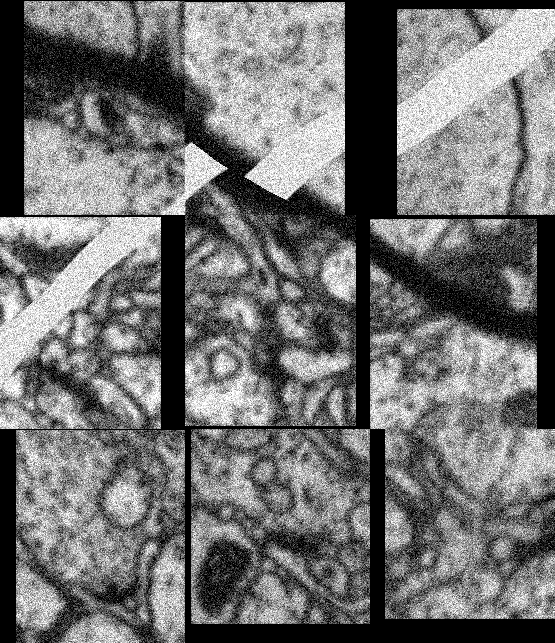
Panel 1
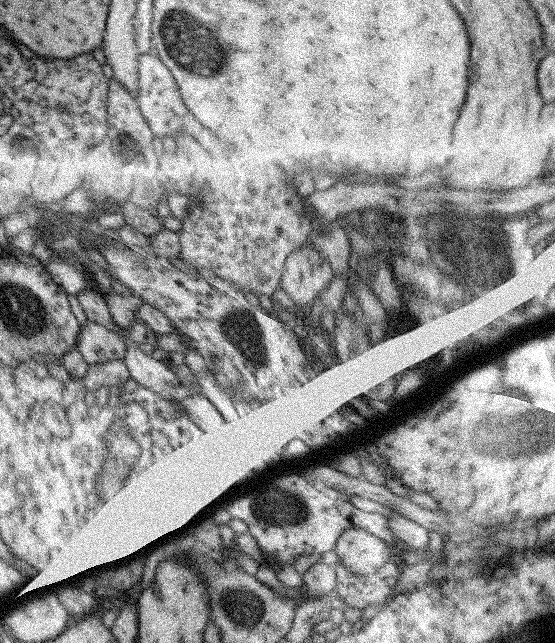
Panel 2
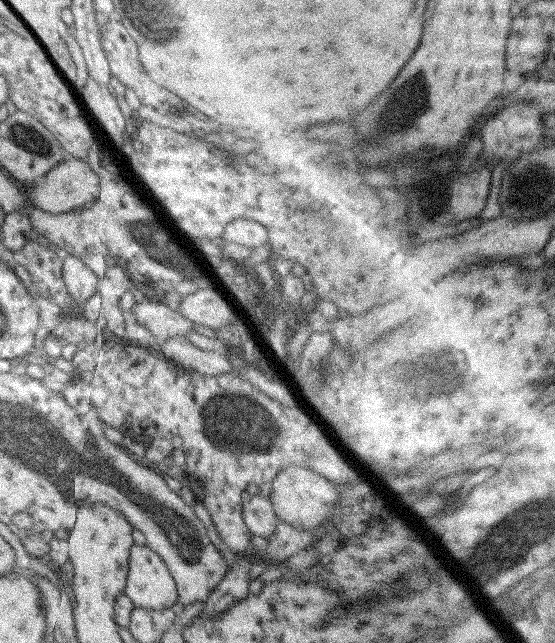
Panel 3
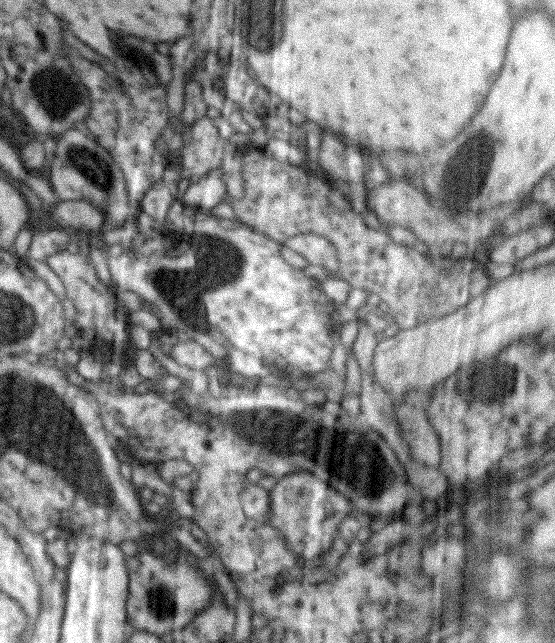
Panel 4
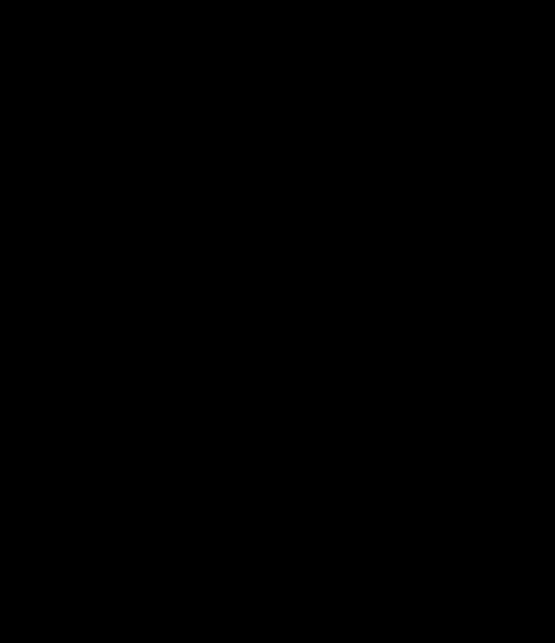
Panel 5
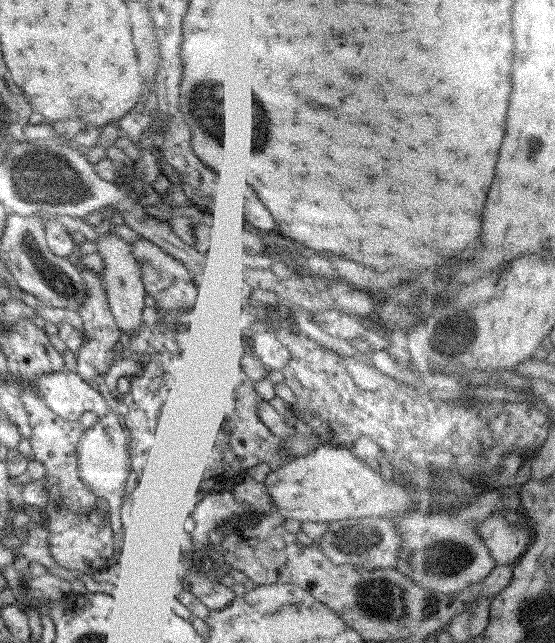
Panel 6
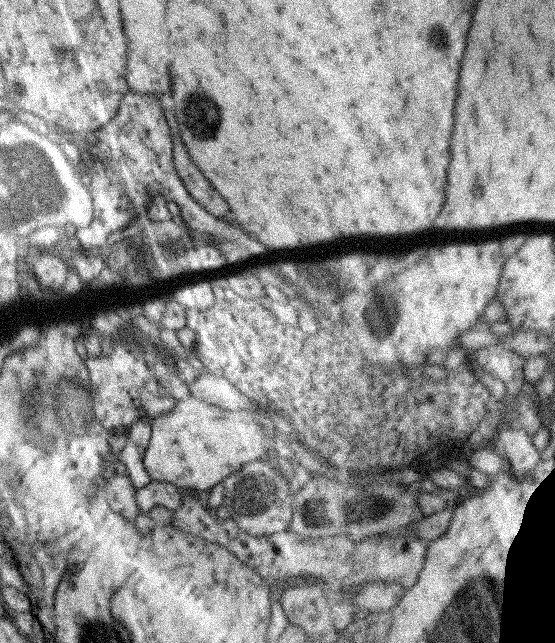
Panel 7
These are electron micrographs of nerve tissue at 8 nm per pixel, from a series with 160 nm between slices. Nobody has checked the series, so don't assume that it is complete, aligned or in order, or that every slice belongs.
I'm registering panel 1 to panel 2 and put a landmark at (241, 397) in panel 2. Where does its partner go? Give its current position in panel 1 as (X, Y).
(235, 398)

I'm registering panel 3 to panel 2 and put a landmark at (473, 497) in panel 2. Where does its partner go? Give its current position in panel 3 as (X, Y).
(379, 443)

